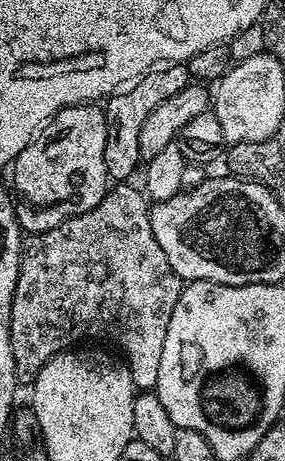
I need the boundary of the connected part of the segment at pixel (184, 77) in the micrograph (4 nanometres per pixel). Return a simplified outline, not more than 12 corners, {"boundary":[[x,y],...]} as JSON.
{"boundary":[[158,66],[104,101],[110,181],[142,163],[139,130],[191,76]]}

